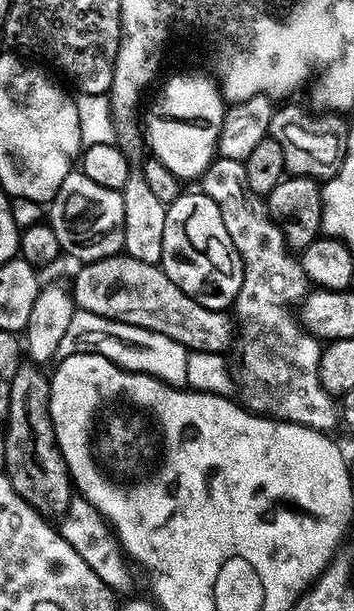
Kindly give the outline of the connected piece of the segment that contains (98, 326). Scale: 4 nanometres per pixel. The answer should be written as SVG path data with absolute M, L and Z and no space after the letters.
M77 309L74 316L70 318L69 327L58 344L56 358L65 358L76 354L100 354L104 358L113 360L124 360L120 358L132 358L130 362L133 369L141 373L164 381L169 386L183 387L186 384L186 368L189 351L177 341L170 340L168 336L161 333L150 332L149 329L138 328L137 325L125 322L112 321L109 318L97 316L92 312Z

